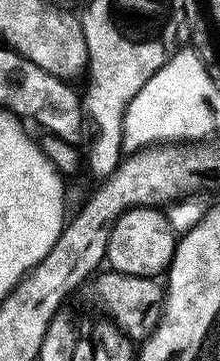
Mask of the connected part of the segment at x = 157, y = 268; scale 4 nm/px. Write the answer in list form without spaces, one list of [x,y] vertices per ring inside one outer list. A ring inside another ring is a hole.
[[[130,207],[122,211],[111,224],[109,241],[107,242],[107,258],[110,270],[120,271],[126,275],[137,277],[159,277],[171,266],[171,258],[175,255],[177,231],[162,215],[159,207]]]

